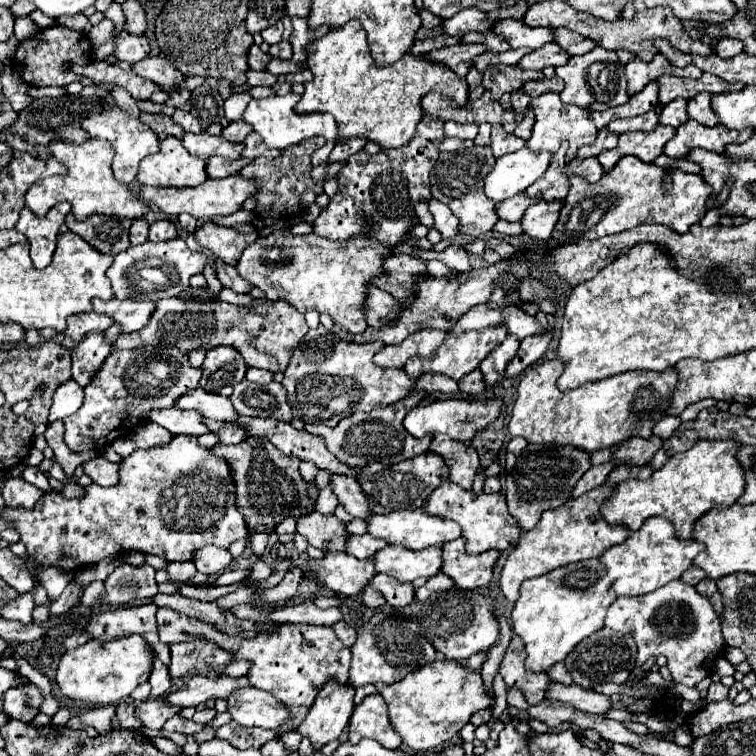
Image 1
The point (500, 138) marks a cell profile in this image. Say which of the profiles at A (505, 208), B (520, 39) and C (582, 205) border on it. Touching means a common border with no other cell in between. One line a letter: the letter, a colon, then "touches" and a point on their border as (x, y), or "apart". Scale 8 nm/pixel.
A: apart
B: apart
C: apart

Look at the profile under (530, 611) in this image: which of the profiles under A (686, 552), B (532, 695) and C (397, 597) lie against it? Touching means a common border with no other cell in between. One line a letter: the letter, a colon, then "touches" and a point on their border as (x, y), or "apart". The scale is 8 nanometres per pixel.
A: touches (608, 576)
B: touches (526, 655)
C: apart

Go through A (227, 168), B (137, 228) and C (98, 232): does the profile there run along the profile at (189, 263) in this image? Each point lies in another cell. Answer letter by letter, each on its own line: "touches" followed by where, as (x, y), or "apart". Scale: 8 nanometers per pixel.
A: apart
B: touches (138, 244)
C: touches (122, 251)

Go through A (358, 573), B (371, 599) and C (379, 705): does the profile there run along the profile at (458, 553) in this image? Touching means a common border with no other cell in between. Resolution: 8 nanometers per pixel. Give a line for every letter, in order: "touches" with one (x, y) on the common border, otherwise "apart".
A: apart
B: apart
C: apart

